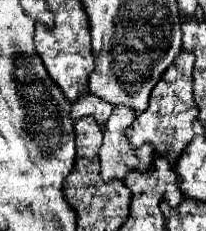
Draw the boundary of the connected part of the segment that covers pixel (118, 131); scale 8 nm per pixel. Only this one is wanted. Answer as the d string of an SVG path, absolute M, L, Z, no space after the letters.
M114 105L112 115L108 117L104 131L104 143L100 147L100 165L102 177L108 179L124 179L128 169L150 169L150 157L154 147L142 145L132 147L124 129L134 121L134 107L130 105Z

